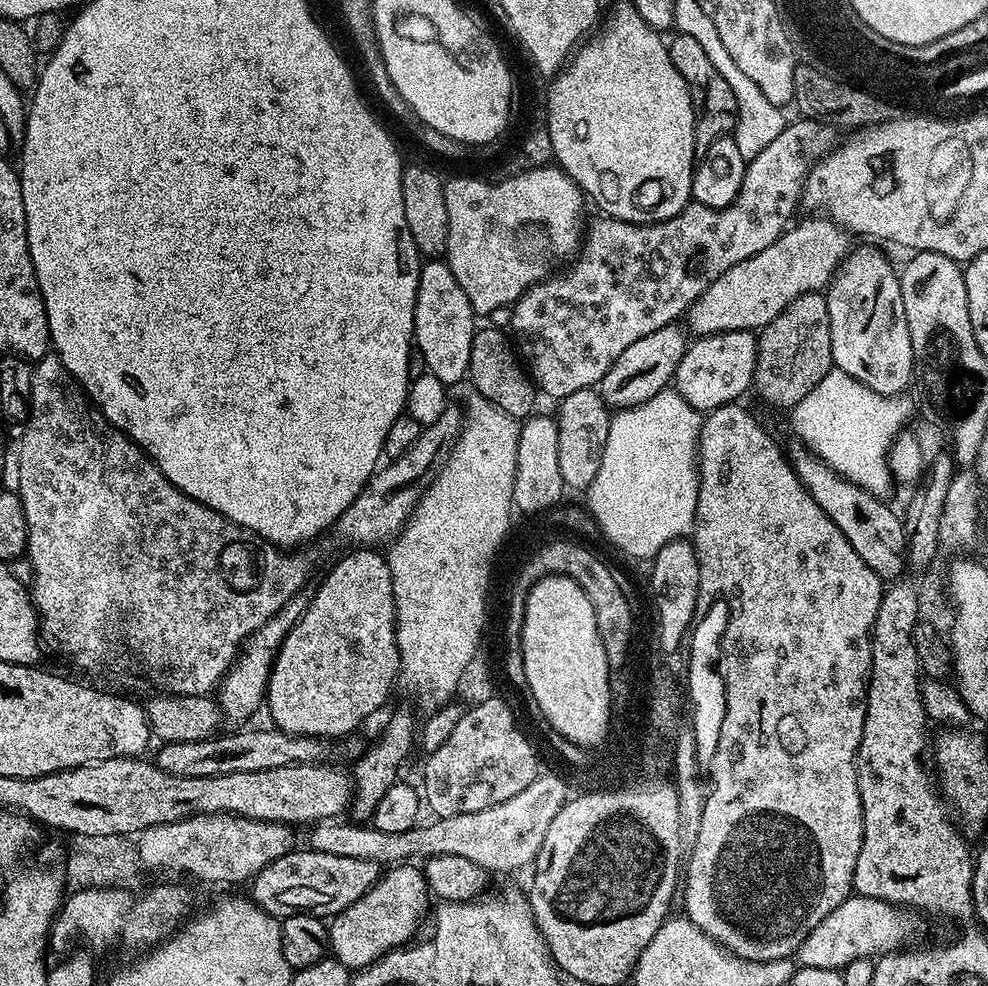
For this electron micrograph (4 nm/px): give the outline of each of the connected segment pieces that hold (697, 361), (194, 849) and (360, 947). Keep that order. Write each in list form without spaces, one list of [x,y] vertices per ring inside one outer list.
[[[742,330],[693,339],[686,354],[682,354],[682,362],[678,362],[674,377],[675,391],[701,414],[710,413],[723,404],[737,403],[740,395],[753,387],[756,346],[757,337],[752,332]]]
[[[215,812],[209,816],[192,816],[177,824],[159,824],[139,833],[134,852],[139,863],[148,868],[176,867],[180,872],[189,872],[196,880],[209,880],[212,884],[240,884],[251,881],[266,865],[282,858],[293,847],[289,825],[275,824],[269,820],[255,820],[235,816],[229,812]]]
[[[401,862],[389,867],[374,887],[358,898],[358,902],[331,917],[328,924],[330,952],[348,969],[359,970],[373,964],[380,956],[409,943],[417,935],[420,919],[422,924],[430,912],[430,893],[423,871],[414,865],[412,862]]]

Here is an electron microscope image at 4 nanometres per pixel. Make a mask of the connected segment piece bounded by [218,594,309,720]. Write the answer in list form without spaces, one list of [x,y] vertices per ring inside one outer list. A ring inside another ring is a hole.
[[[301,594],[290,598],[274,618],[270,618],[264,625],[249,636],[244,641],[234,663],[229,668],[227,674],[218,685],[218,708],[228,720],[248,720],[256,711],[261,711],[266,700],[268,690],[268,679],[272,673],[272,663],[276,660],[276,655],[286,634],[300,620],[300,615],[308,608],[309,597]]]

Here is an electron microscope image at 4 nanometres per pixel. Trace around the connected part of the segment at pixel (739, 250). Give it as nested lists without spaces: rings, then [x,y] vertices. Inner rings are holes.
[[[796,118],[796,121],[793,122],[792,120],[788,122],[774,142],[766,146],[757,157],[747,161],[748,169],[742,178],[742,186],[738,190],[734,202],[725,208],[711,208],[710,206],[702,206],[695,202],[689,202],[674,218],[663,220],[657,224],[631,224],[625,220],[617,220],[615,218],[599,218],[600,220],[594,221],[592,225],[589,223],[586,228],[586,235],[583,237],[578,249],[578,255],[575,257],[574,262],[572,262],[576,264],[569,263],[567,267],[549,276],[548,279],[540,280],[537,284],[532,284],[516,299],[515,304],[511,305],[514,323],[511,325],[510,332],[514,337],[514,344],[518,349],[519,359],[531,377],[533,384],[543,395],[545,392],[548,396],[568,396],[561,402],[560,409],[554,412],[554,419],[558,426],[558,468],[565,484],[587,490],[598,475],[598,466],[602,466],[602,450],[606,450],[606,434],[610,434],[612,416],[610,415],[610,408],[604,403],[599,391],[593,386],[599,385],[600,380],[610,370],[615,359],[622,354],[622,350],[626,350],[626,346],[631,346],[632,343],[638,342],[638,338],[642,338],[646,334],[654,334],[654,330],[658,330],[662,326],[679,321],[679,316],[681,319],[687,313],[688,307],[715,280],[722,278],[722,274],[726,274],[726,270],[730,270],[730,266],[738,266],[738,262],[746,262],[746,258],[750,258],[754,254],[766,250],[766,246],[770,246],[770,242],[774,242],[785,232],[789,227],[790,221],[793,219],[791,216],[796,212],[796,204],[798,208],[798,205],[801,203],[808,171],[827,152],[832,151],[834,147],[832,132],[833,129],[829,125],[817,120]],[[547,328],[553,328],[560,336],[540,336]]]

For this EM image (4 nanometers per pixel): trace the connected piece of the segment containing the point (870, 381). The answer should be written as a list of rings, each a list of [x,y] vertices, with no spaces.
[[[853,247],[833,274],[825,295],[829,314],[832,363],[846,374],[883,396],[899,396],[914,380],[914,350],[910,342],[910,326],[902,306],[902,290],[897,269],[876,248]]]

